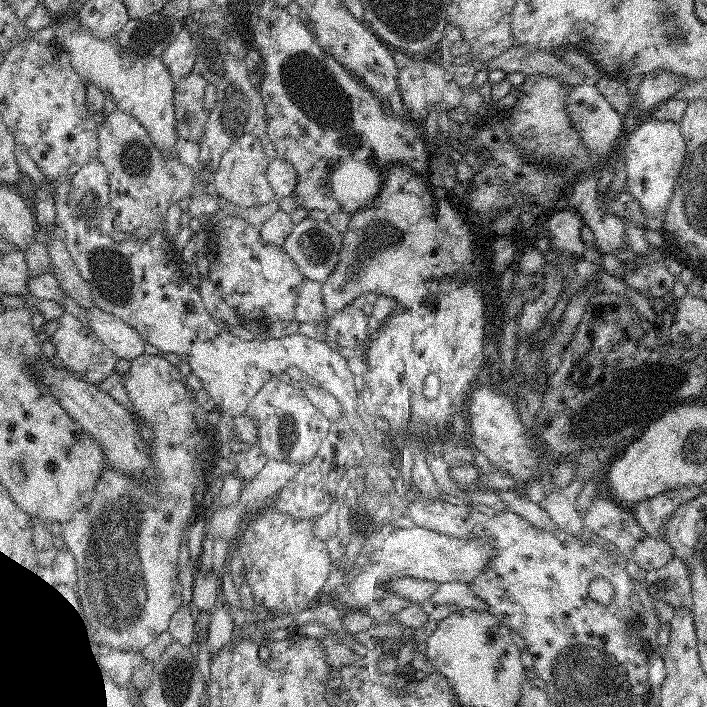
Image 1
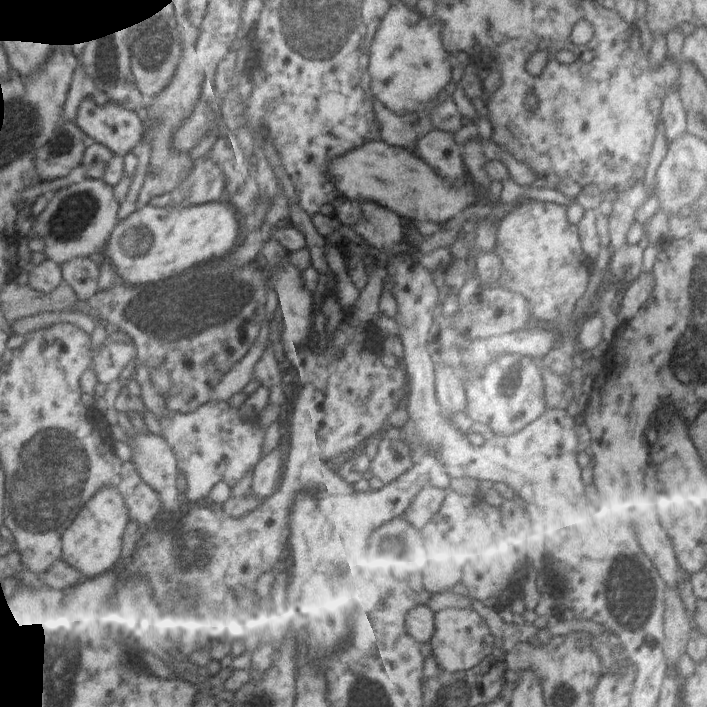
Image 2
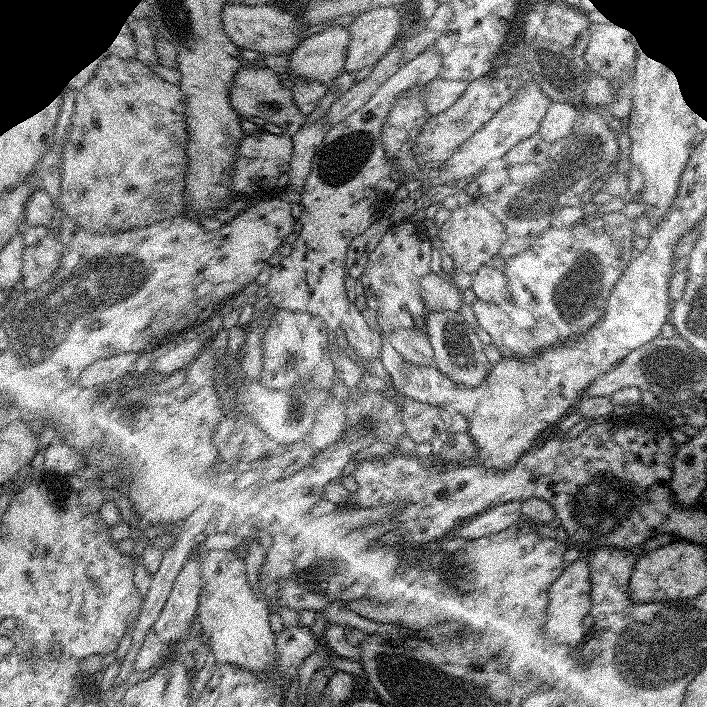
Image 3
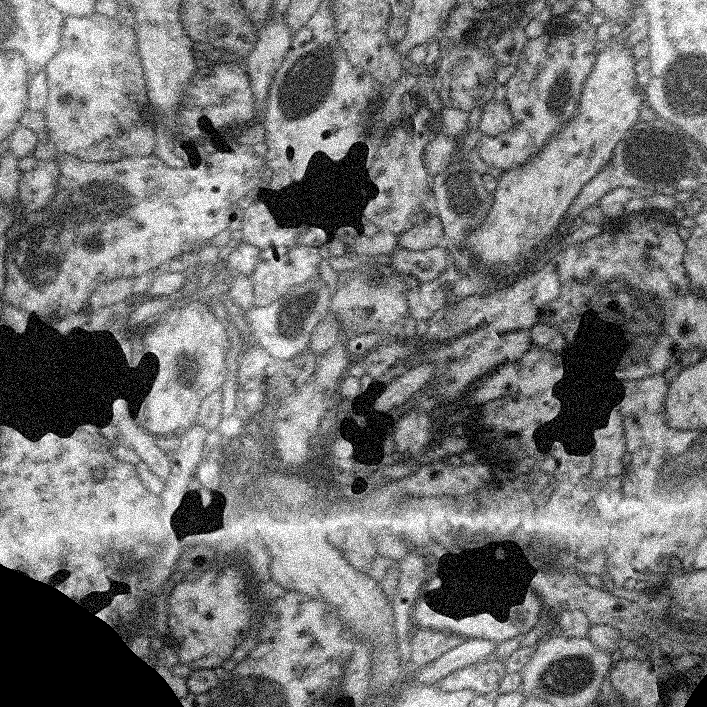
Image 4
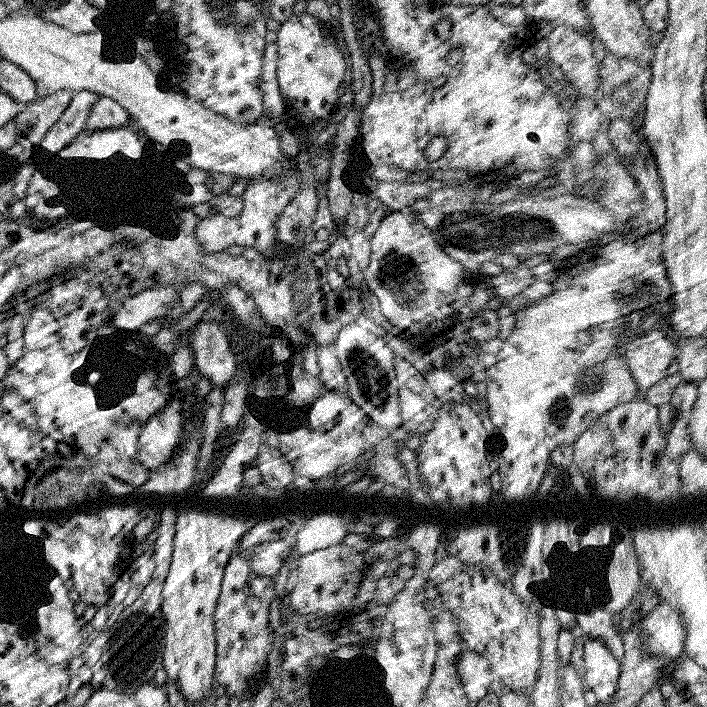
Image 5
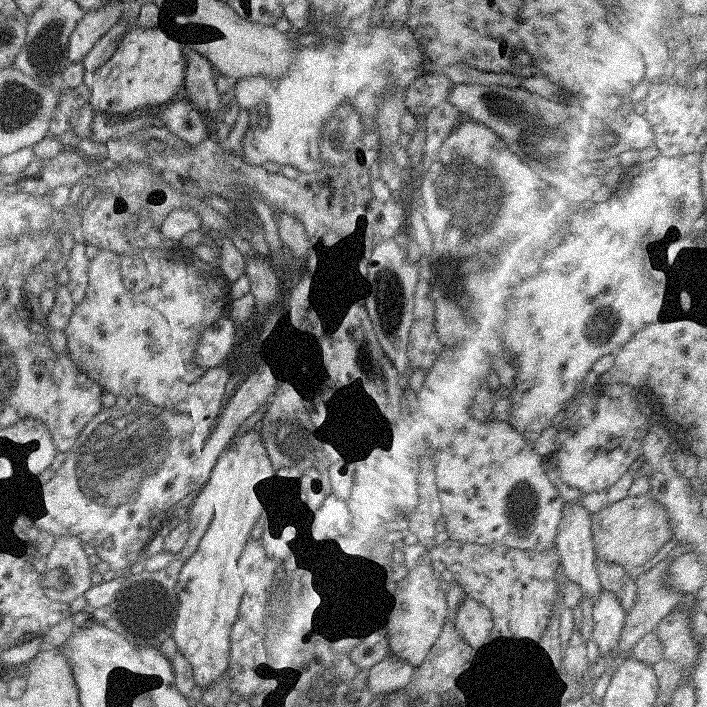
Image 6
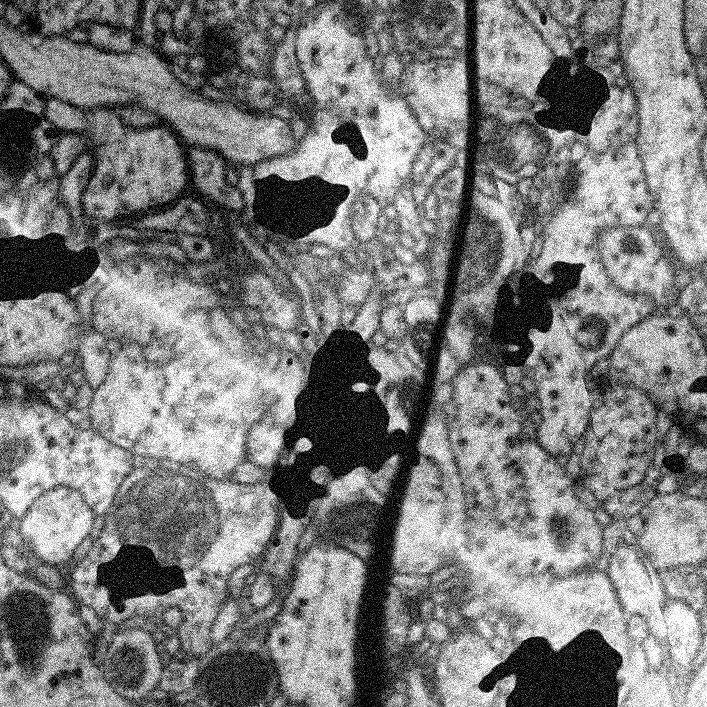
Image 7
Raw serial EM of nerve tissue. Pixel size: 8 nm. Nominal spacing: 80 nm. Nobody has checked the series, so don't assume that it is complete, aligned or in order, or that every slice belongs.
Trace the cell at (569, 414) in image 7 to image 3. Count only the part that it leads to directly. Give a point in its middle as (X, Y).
(121, 295)

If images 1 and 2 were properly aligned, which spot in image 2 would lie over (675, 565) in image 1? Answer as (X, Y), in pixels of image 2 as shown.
(199, 139)

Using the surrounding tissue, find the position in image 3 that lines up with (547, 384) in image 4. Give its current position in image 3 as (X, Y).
(520, 550)

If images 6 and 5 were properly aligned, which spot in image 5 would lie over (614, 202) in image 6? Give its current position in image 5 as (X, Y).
(562, 294)

